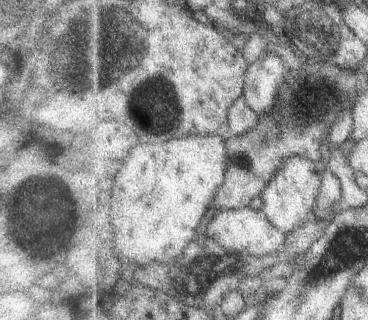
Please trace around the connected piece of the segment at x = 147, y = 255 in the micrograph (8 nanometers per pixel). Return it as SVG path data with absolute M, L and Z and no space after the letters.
M196 134L176 138L164 144L138 144L130 150L130 156L124 160L124 170L120 170L120 196L116 196L116 204L112 204L112 224L116 232L116 252L122 262L132 262L140 268L150 262L172 266L181 261L184 252L194 243L208 219L216 194L220 192L227 178L231 155L228 152L227 139L218 134Z

